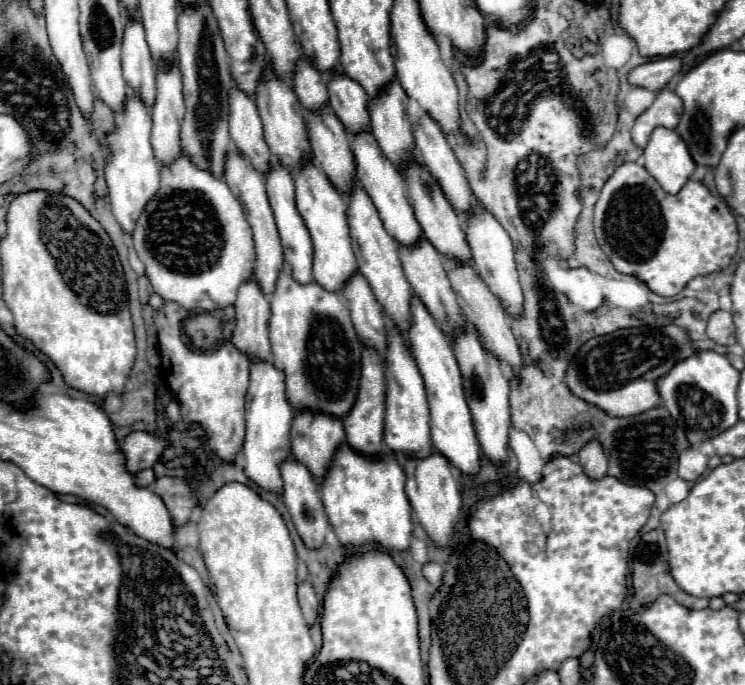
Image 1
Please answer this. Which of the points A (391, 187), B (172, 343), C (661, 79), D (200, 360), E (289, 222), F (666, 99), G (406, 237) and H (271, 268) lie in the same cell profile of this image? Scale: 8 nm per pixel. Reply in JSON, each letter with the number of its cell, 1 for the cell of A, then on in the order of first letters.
{"A":1,"B":2,"C":3,"D":2,"E":4,"F":5,"G":1,"H":6}

